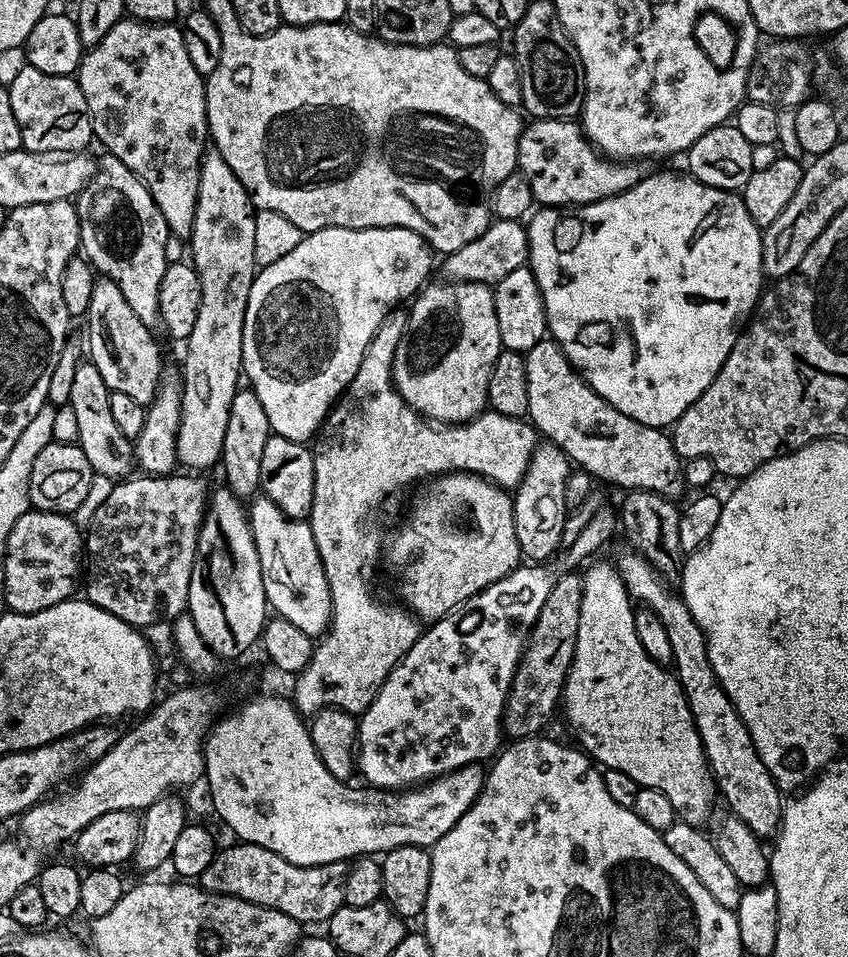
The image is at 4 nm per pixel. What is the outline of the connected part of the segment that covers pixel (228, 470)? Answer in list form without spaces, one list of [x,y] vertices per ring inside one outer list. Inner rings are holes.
[[[241,387],[234,394],[234,402],[230,402],[230,418],[226,421],[226,438],[222,438],[219,462],[219,467],[224,468],[223,483],[236,496],[251,498],[260,492],[262,453],[271,435],[270,418],[266,418],[266,410],[262,402],[258,402],[258,394],[251,387]]]

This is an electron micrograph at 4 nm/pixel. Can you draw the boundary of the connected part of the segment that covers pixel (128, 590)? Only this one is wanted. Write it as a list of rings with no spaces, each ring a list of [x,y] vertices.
[[[136,474],[113,483],[110,498],[98,506],[98,514],[88,523],[86,598],[127,624],[171,622],[185,615],[188,607],[190,578],[210,488],[196,477],[199,475],[180,475]]]

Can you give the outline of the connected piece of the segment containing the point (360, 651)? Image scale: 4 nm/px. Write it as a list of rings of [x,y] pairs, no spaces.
[[[403,307],[393,308],[390,314],[386,314],[386,318],[382,318],[382,322],[378,326],[374,338],[370,338],[370,346],[366,346],[366,354],[362,358],[362,366],[358,366],[358,374],[354,374],[354,378],[349,382],[347,390],[332,405],[332,411],[328,413],[323,424],[320,425],[320,431],[316,433],[314,443],[311,445],[312,457],[314,458],[314,502],[312,503],[312,513],[306,519],[309,526],[312,527],[314,543],[318,546],[318,554],[322,558],[322,566],[326,570],[326,578],[330,582],[332,621],[328,624],[328,631],[315,641],[310,662],[295,677],[296,685],[293,686],[292,693],[290,693],[290,699],[295,704],[296,711],[305,718],[315,716],[317,712],[322,711],[324,708],[337,708],[343,712],[353,714],[366,711],[370,706],[370,702],[374,702],[378,690],[384,685],[384,680],[394,670],[394,666],[410,650],[410,646],[414,646],[414,642],[418,642],[422,631],[421,621],[399,603],[396,603],[397,605],[387,604],[386,601],[379,600],[372,593],[372,584],[368,581],[372,576],[372,567],[378,564],[382,556],[382,532],[380,536],[380,523],[383,522],[384,516],[392,516],[399,510],[400,495],[411,484],[417,483],[416,485],[419,485],[429,478],[443,476],[445,472],[472,472],[475,476],[480,476],[484,480],[490,481],[491,484],[497,484],[499,488],[514,490],[522,482],[522,474],[526,474],[526,466],[530,462],[530,458],[534,454],[538,443],[536,429],[532,427],[527,419],[518,416],[507,416],[506,414],[498,414],[491,410],[485,410],[473,420],[468,420],[465,424],[442,424],[439,422],[433,423],[433,421],[413,410],[400,397],[398,390],[392,384],[392,363],[398,359],[398,353],[401,351],[404,342],[407,325],[408,312]]]

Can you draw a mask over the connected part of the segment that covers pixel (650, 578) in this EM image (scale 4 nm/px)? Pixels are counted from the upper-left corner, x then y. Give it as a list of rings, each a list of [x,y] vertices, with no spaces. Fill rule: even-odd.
[[[627,550],[614,560],[616,571],[624,583],[628,595],[637,605],[649,608],[666,626],[670,637],[674,675],[679,680],[694,718],[694,726],[702,738],[704,753],[708,759],[708,769],[716,781],[719,795],[733,812],[754,834],[761,838],[775,837],[780,830],[784,798],[776,785],[776,777],[770,774],[767,763],[760,757],[760,749],[750,738],[750,730],[734,710],[730,698],[722,690],[714,670],[710,666],[706,638],[698,626],[696,617],[690,614],[683,595],[671,592],[669,585],[657,576],[656,569],[646,562],[646,558],[635,550]]]

